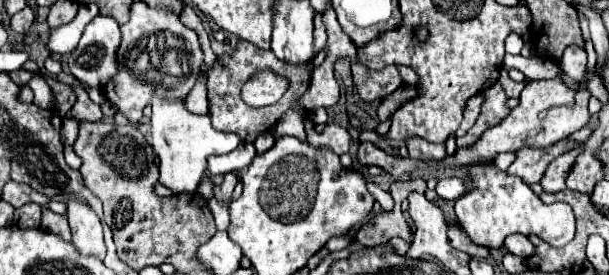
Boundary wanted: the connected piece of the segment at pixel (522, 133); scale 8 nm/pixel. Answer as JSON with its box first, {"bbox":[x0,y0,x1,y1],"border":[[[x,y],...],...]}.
{"bbox":[445,75,591,165],"border":[[[559,75],[549,81],[531,81],[523,89],[519,105],[509,113],[509,117],[503,123],[487,129],[473,147],[457,149],[455,157],[445,159],[445,165],[459,165],[459,163],[469,165],[469,163],[491,161],[497,157],[497,153],[519,151],[525,145],[553,145],[555,141],[561,141],[563,137],[569,137],[571,133],[575,133],[587,125],[589,97],[591,97],[591,93],[585,83],[579,85],[575,91],[575,89],[567,87]]]}

